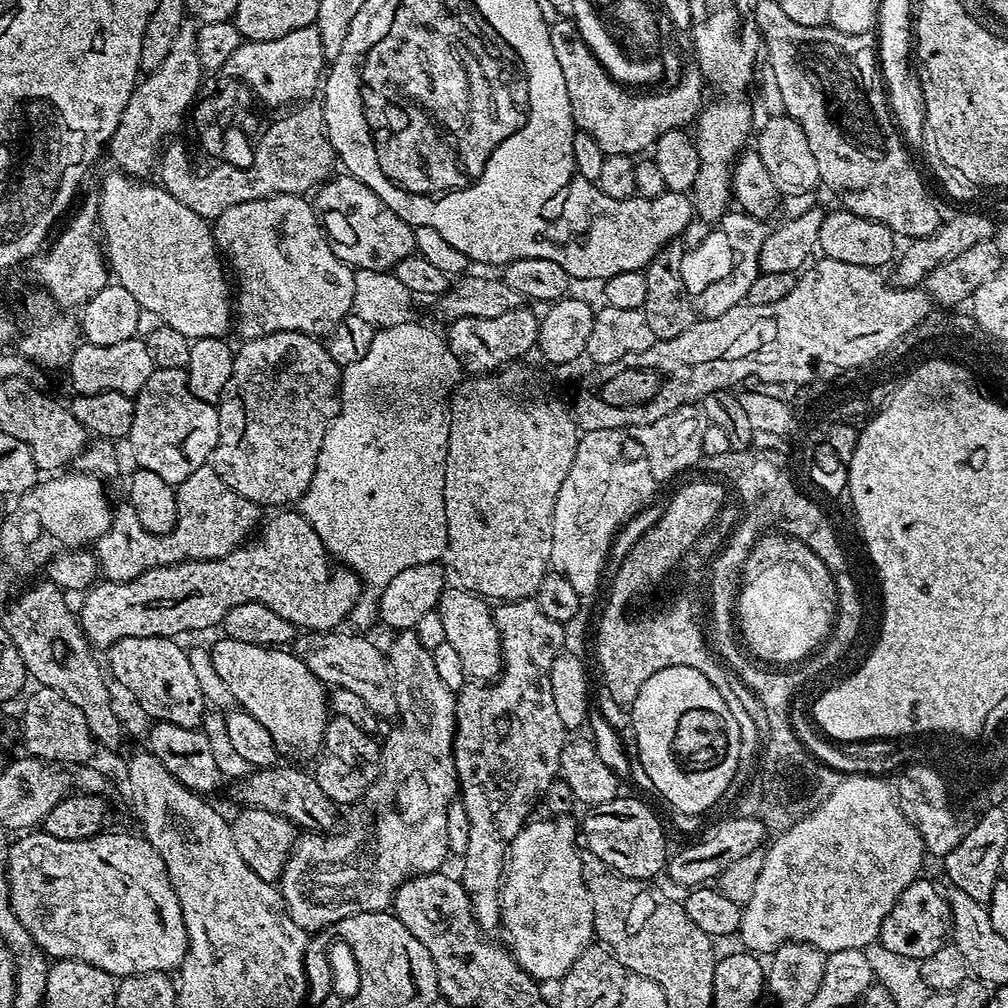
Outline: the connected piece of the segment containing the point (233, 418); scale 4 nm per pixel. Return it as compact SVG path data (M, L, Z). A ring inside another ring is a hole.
M275 332L244 340L241 345L234 352L230 382L226 382L226 390L220 395L220 433L210 466L242 498L250 498L261 506L292 506L306 494L322 442L340 410L338 389L342 369L330 358L325 341L305 332Z

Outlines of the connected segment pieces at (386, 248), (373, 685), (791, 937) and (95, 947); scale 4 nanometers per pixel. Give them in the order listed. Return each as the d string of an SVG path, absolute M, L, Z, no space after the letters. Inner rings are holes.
M333 175L315 189L315 196L316 214L320 217L324 234L328 237L334 254L344 264L352 265L353 269L366 272L386 272L416 252L416 234L411 223L398 218L398 214L394 210L390 210L388 205L382 202L382 198L378 194L374 194L374 190L370 186L358 182L353 176Z
M301 631L294 641L294 654L319 678L321 684L359 694L362 702L366 702L366 706L370 706L370 710L374 710L378 718L395 717L396 695L385 649L379 648L374 641L367 640L364 637L367 635L344 631Z
M876 774L845 775L838 782L838 786L834 786L834 794L830 794L806 818L802 818L802 822L790 826L790 830L779 833L772 845L770 845L771 843L767 845L762 870L758 874L758 882L754 886L754 894L750 898L750 902L743 905L742 908L738 940L744 943L741 945L747 951L753 954L771 954L784 943L794 942L808 943L818 951L827 954L838 950L867 949L868 944L875 945L879 941L880 930L884 926L886 914L890 914L890 910L894 906L894 902L898 902L902 890L906 890L906 886L910 886L918 879L921 875L920 867L923 866L924 860L926 861L926 849L924 839L920 837L920 831L916 829L915 824L911 824L904 817L902 810L896 805L896 794L892 790L891 783L887 779L880 779L884 778Z
M32 830L21 836L21 840L11 841L8 850L10 902L45 956L90 962L90 966L106 970L113 978L179 969L188 952L182 906L158 850L143 835L105 830L90 838L63 840L43 830Z

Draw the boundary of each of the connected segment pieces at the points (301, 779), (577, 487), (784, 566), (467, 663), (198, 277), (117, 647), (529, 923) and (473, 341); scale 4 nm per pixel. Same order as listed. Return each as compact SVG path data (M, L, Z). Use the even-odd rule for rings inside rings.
M288 766L292 768L258 768L252 771L249 776L242 777L231 785L232 796L237 800L237 805L246 808L265 808L271 813L291 820L293 824L304 828L317 828L317 833L328 834L337 827L337 809L332 800L322 794L322 786L318 786L315 775L311 771L303 772L303 767Z
M590 430L583 433L576 441L574 462L570 462L570 471L562 481L562 490L558 490L558 502L554 502L550 568L568 579L581 598L588 598L599 590L600 579L604 576L604 563L608 560L608 551L612 548L616 531L627 522L628 516L638 515L655 498L658 489L658 483L650 474L650 466L645 459L627 460L624 457L624 440L620 436L623 435L617 430Z
M774 530L757 537L756 544L744 564L736 611L741 641L746 648L748 646L747 651L755 659L766 664L790 666L793 665L790 663L798 662L807 655L808 658L828 638L838 613L837 605L835 576L799 537L787 536Z
M460 586L455 587L445 587L438 605L444 630L444 643L454 646L454 650L462 658L465 677L476 682L491 682L504 671L502 642L493 605L483 596L478 596Z
M112 170L104 180L98 228L102 233L106 263L115 283L126 286L141 309L154 311L161 324L174 326L174 330L186 334L188 340L227 337L228 328L230 332L234 324L234 292L228 289L228 280L224 277L226 264L216 247L216 239L212 237L212 224L194 214L190 206L182 206L182 202L178 202L178 198L171 196L163 186L148 183L152 182L141 182L119 170Z
M155 636L154 638L122 638L113 644L111 648L107 649L106 656L108 656L107 667L110 669L112 667L112 672L116 675L116 680L133 696L134 699L140 703L140 708L148 716L153 716L151 719L156 722L170 722L174 726L182 726L183 728L200 728L203 725L204 718L206 715L206 703L203 698L202 689L198 686L198 679L195 676L193 667L190 666L190 658L188 657L187 651L184 648L180 649L175 639L169 638L167 636Z
M560 816L557 820L536 820L529 819L524 825L524 829L518 834L518 838L512 843L510 855L506 861L506 879L503 889L500 893L500 918L502 921L502 932L508 935L507 947L510 949L515 961L520 967L525 968L532 975L533 980L545 982L544 980L553 980L559 982L563 980L565 974L574 966L574 962L584 953L585 948L594 940L594 902L590 898L590 890L584 881L584 862L582 852L576 849L576 840L578 844L578 824L568 816Z
M515 308L499 318L458 318L451 321L447 325L446 339L461 369L468 374L491 374L533 351L540 329L540 316L532 313L530 308Z

